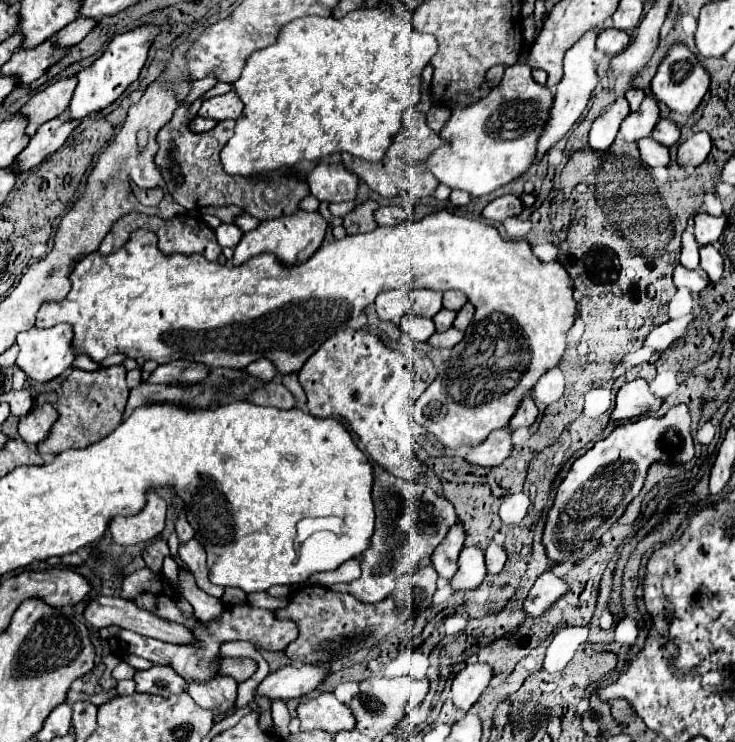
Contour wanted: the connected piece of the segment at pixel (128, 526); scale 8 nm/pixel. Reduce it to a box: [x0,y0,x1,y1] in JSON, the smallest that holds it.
[108,491,166,545]

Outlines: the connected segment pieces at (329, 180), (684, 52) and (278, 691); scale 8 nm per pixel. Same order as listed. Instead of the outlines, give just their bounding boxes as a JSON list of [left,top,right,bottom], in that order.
[[306,163,358,203],[652,43,710,115],[258,663,332,701]]

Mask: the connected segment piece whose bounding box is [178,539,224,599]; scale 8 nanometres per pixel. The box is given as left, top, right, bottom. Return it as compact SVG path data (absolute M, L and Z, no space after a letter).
M190 539L188 543L180 543L180 547L178 547L178 559L194 575L196 585L202 591L206 591L208 595L218 597L218 599L224 595L224 587L218 587L218 585L210 583L208 569L206 569L206 551L204 551L204 547L196 539Z

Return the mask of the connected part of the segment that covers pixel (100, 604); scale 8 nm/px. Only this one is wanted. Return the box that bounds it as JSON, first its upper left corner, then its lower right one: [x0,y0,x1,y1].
[84,597,194,643]

